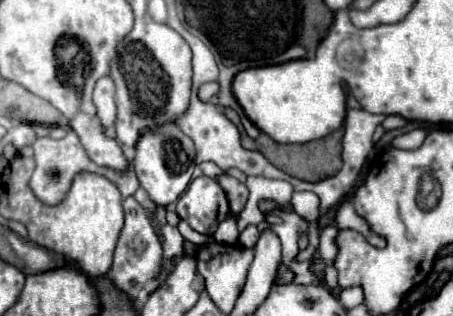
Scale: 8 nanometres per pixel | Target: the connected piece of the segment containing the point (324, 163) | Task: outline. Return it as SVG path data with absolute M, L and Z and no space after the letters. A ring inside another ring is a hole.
M340 128L340 130L336 130L334 134L330 134L330 136L322 138L322 140L306 142L306 144L302 144L302 146L278 146L278 144L274 144L272 138L266 136L266 134L260 134L256 140L252 140L252 138L248 138L246 132L242 130L242 146L244 146L246 150L258 150L258 152L264 154L276 168L284 170L286 174L290 174L290 176L294 176L294 178L300 178L300 180L306 180L306 182L320 182L320 180L324 180L324 178L334 176L334 174L340 170L340 166L342 166L342 158L340 158L340 154L342 154L342 144L340 144L340 142L342 142L342 134L344 134L344 130Z

